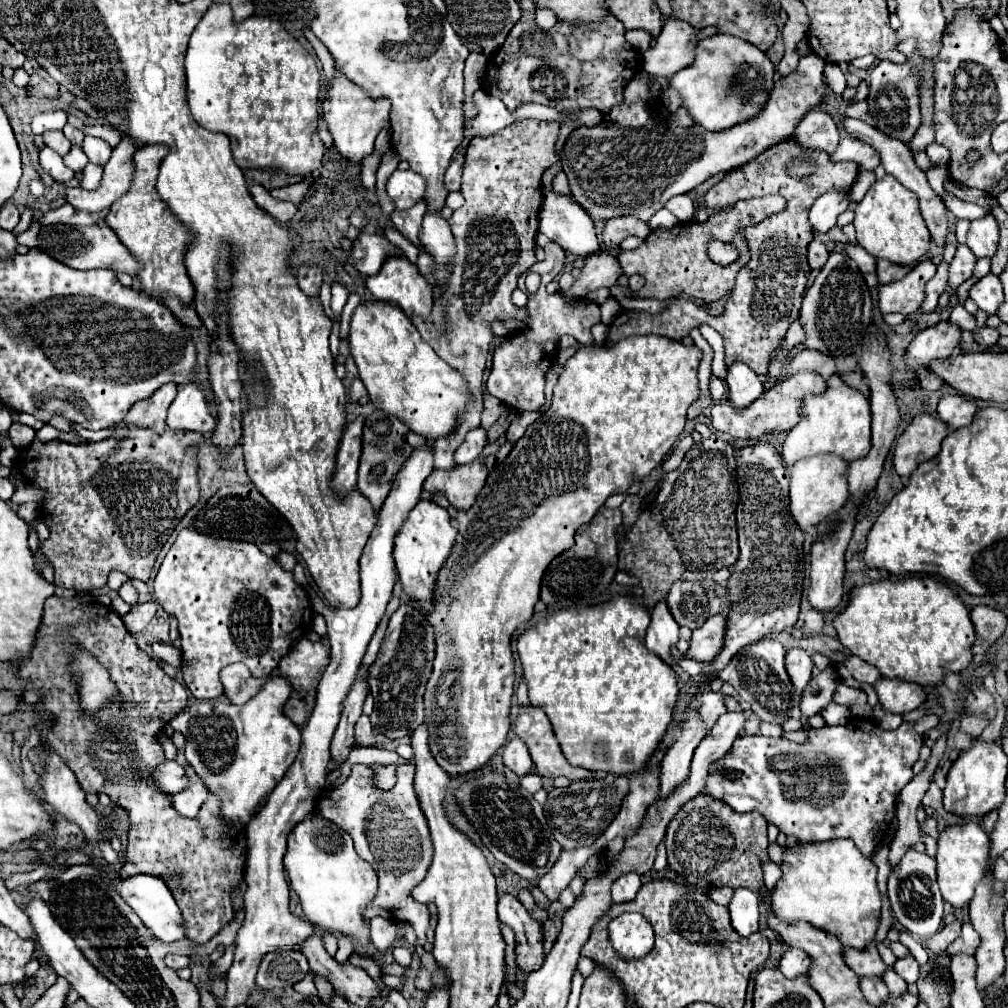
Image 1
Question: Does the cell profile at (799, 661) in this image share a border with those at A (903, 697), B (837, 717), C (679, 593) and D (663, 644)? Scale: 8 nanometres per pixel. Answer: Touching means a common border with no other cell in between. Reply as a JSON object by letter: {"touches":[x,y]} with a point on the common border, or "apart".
{"A":"apart","B":"apart","C":"apart","D":"apart"}

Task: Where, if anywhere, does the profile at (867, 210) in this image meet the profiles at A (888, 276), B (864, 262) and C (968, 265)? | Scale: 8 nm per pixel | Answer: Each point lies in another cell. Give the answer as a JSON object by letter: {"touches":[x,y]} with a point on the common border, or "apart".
{"A":{"touches":[894,262]},"B":{"touches":[867,252]},"C":"apart"}

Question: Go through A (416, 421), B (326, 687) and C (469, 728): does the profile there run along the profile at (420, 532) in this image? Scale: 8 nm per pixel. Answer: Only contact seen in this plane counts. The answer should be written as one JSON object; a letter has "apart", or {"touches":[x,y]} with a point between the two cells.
{"A":"apart","B":{"touches":[396,533]},"C":{"touches":[447,556]}}

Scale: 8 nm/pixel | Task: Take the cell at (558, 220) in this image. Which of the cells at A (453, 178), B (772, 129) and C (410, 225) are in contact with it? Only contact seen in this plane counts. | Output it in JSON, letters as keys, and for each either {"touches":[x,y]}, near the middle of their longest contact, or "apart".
{"A":"apart","B":{"touches":[581,207]},"C":"apart"}

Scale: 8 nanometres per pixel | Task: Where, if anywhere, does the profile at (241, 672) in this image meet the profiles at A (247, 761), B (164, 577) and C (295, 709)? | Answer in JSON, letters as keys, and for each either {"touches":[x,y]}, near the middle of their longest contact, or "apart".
{"A":{"touches":[249,698]},"B":{"touches":[247,669]},"C":"apart"}

